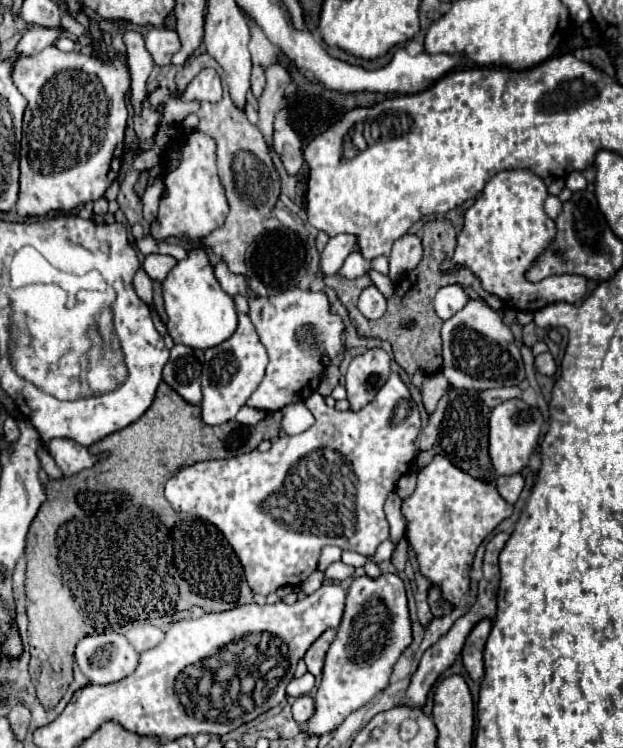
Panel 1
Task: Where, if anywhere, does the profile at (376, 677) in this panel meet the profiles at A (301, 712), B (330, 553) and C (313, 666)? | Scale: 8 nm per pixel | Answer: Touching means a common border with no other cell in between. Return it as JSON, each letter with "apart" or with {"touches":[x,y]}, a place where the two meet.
{"A":{"touches":[312,714]},"B":"apart","C":{"touches":[328,650]}}

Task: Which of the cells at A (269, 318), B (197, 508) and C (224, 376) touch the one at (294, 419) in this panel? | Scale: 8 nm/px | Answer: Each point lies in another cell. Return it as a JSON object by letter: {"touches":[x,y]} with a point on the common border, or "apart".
{"A":{"touches":[292,403]},"B":{"touches":[305,429]},"C":"apart"}

